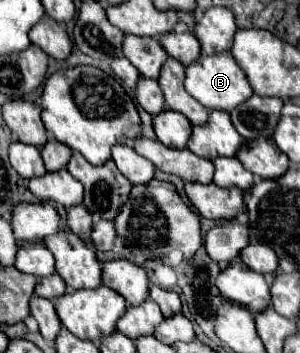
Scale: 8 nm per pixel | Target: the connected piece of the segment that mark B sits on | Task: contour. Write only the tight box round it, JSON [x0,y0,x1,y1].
[186,52,254,112]

